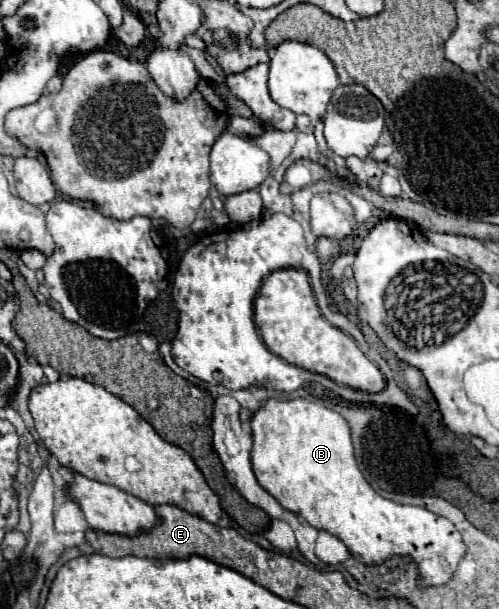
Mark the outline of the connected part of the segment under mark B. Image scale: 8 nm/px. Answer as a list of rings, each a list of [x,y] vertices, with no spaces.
[[[295,398],[289,402],[279,400],[267,400],[261,410],[253,414],[251,420],[253,428],[253,450],[251,450],[251,464],[253,472],[259,480],[259,484],[273,496],[277,502],[303,516],[311,526],[317,530],[325,530],[333,536],[337,536],[353,554],[353,558],[361,560],[367,566],[383,564],[385,560],[393,556],[411,556],[417,562],[419,588],[427,586],[441,586],[449,582],[457,570],[459,560],[467,554],[467,546],[459,534],[459,530],[453,526],[451,520],[437,516],[421,506],[405,506],[397,504],[393,500],[381,498],[365,480],[361,474],[355,454],[353,454],[353,442],[351,442],[351,430],[347,420],[311,400]]]

